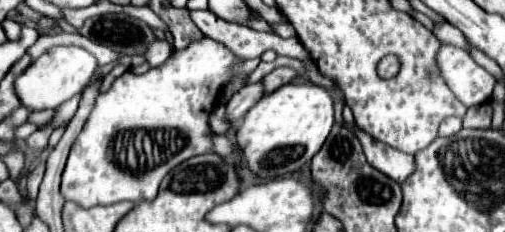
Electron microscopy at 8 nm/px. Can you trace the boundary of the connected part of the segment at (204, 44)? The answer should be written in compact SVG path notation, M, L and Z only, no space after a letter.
M203 38L191 42L185 50L177 50L175 56L171 56L165 64L151 68L141 76L131 72L119 76L109 92L97 96L91 116L87 118L81 134L71 146L61 176L61 196L65 200L75 202L81 208L115 204L123 200L129 202L153 200L159 192L161 180L171 168L175 168L177 164L181 164L191 156L211 152L211 128L207 120L221 86L231 78L231 66L237 62L241 60L235 58L223 44L211 38Z

